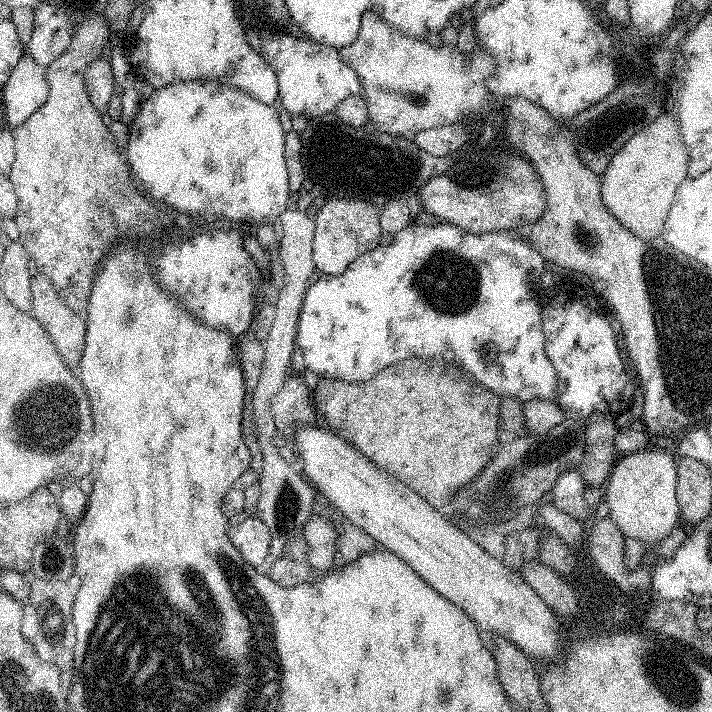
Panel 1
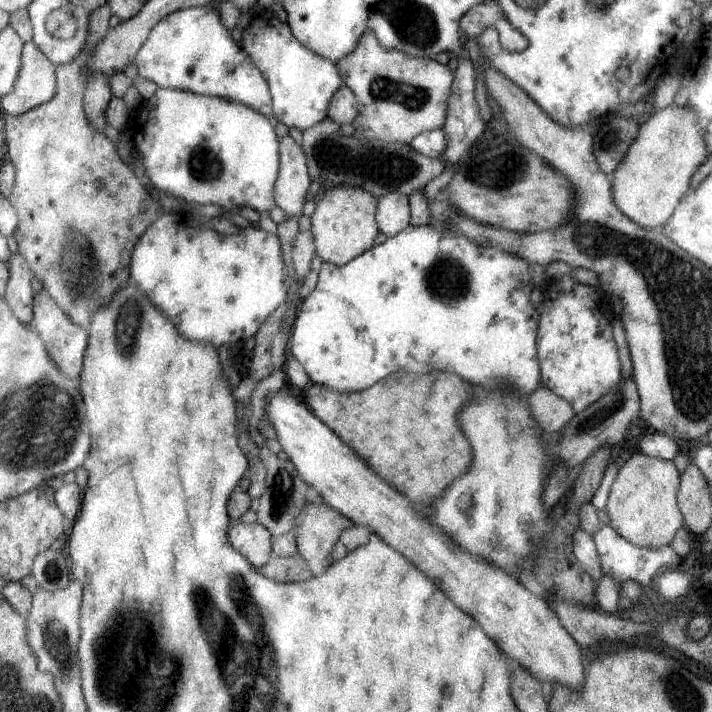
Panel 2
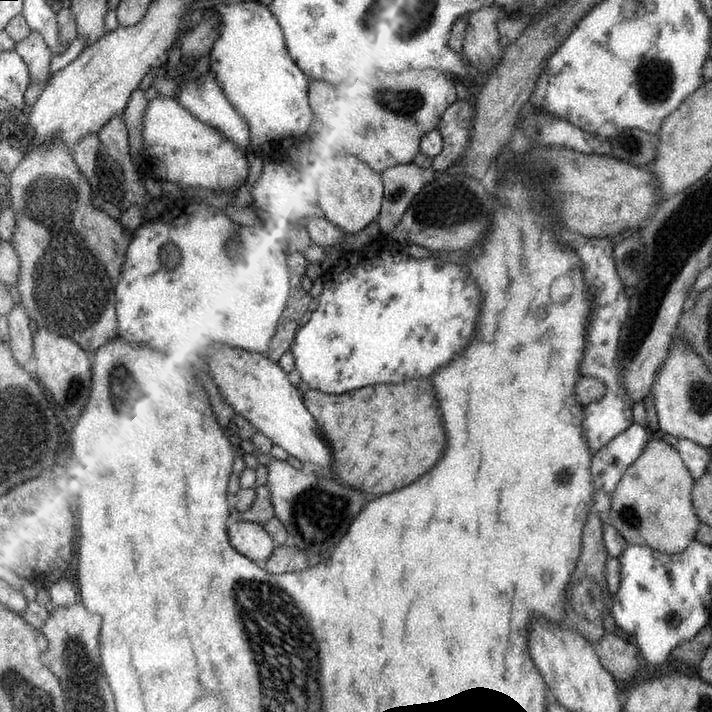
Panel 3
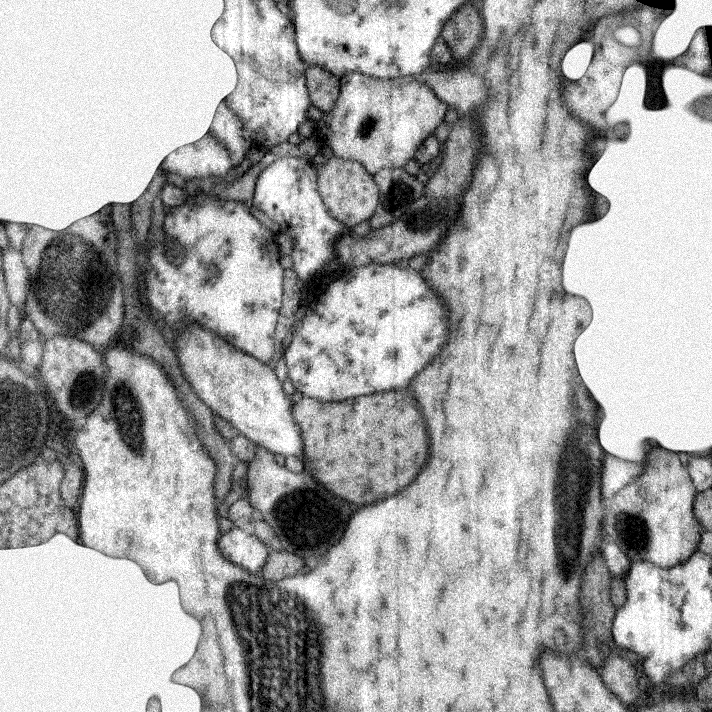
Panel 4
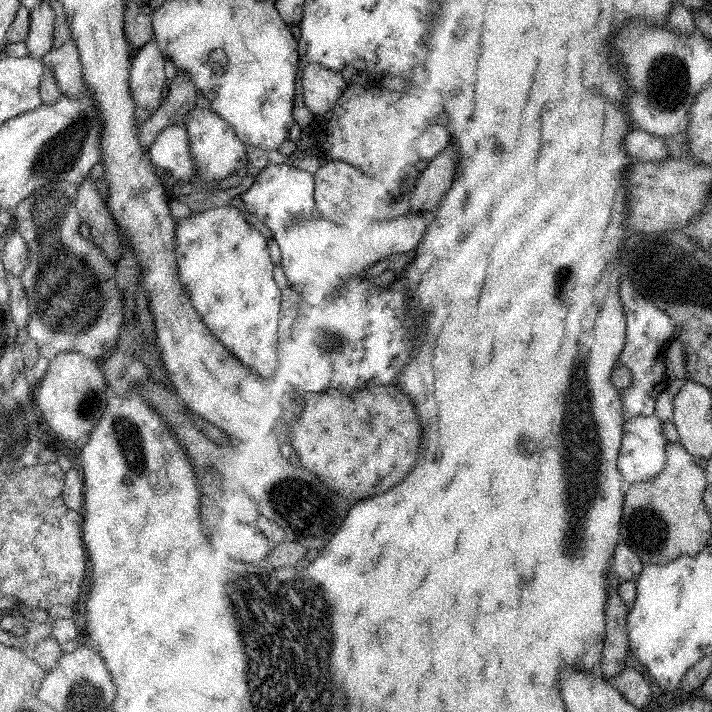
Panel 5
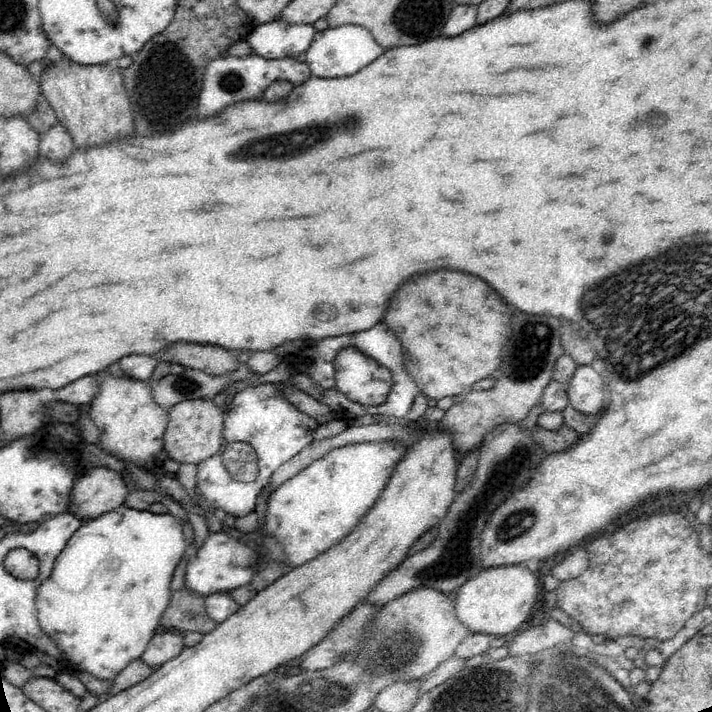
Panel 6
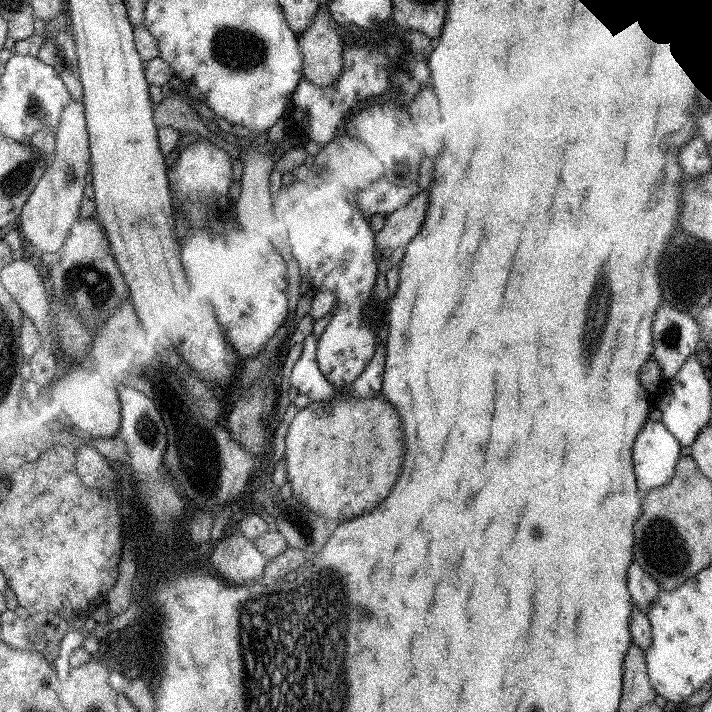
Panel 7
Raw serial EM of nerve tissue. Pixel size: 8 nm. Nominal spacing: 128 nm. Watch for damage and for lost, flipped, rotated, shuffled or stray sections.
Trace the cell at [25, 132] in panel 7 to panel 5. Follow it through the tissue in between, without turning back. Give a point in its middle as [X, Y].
[12, 88]

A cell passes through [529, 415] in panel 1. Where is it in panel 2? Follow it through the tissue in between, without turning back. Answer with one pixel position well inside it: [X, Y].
[554, 412]

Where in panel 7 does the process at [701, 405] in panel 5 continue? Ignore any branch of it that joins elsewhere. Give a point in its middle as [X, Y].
[710, 451]

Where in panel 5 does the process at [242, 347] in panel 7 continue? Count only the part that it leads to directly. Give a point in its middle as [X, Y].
[226, 265]

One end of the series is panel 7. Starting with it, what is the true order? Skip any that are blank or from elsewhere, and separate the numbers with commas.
7, 6, 5, 4, 3, 2, 1

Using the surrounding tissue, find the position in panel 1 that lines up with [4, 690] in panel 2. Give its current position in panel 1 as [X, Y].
[4, 690]

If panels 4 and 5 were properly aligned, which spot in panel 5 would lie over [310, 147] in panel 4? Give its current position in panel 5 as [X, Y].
[307, 156]

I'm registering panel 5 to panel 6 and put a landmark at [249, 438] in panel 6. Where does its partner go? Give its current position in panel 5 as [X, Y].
[318, 235]

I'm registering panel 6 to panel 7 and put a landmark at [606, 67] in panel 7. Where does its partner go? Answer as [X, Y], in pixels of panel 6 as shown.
[3, 237]

